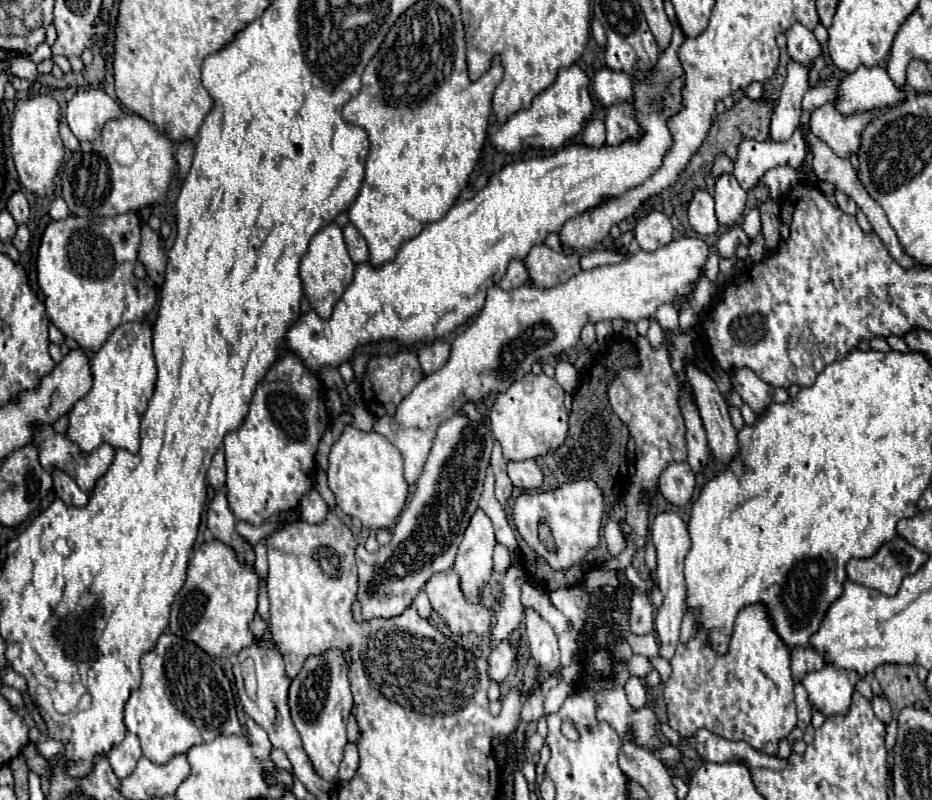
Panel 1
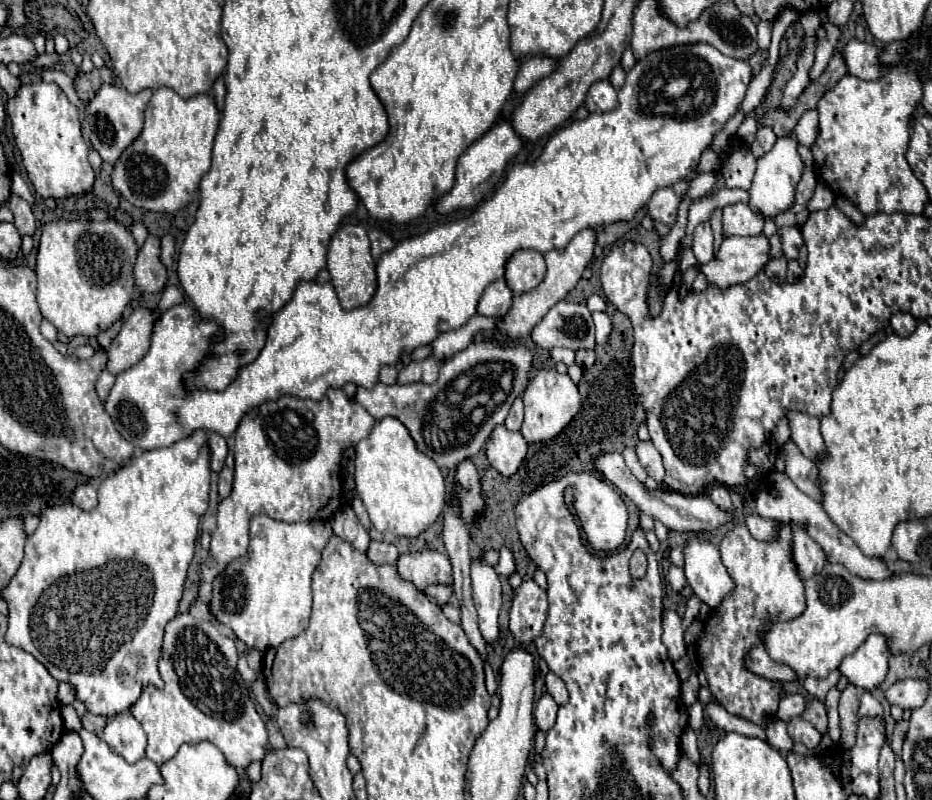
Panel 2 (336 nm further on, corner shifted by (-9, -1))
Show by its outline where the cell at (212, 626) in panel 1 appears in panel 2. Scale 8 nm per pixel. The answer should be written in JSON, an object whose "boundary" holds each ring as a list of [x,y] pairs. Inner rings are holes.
{"boundary":[[[267,515],[251,519],[251,543],[245,557],[235,559],[213,581],[211,615],[229,625],[249,647],[267,651],[297,637],[309,625],[311,615],[311,575],[321,561],[321,551],[333,537],[333,529],[323,521],[285,523]]]}

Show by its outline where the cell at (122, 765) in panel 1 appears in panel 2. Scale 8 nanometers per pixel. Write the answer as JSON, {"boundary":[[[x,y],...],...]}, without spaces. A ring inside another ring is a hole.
{"boundary":[[[119,713],[111,717],[99,737],[127,763],[137,763],[145,757],[147,737],[139,721],[131,713]]]}

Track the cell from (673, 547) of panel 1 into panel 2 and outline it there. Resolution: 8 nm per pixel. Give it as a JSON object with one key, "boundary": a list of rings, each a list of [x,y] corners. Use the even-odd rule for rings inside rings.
{"boundary":[[[687,541],[683,569],[695,595],[713,595],[715,607],[733,591],[733,579],[721,561],[719,549],[707,541]]]}

